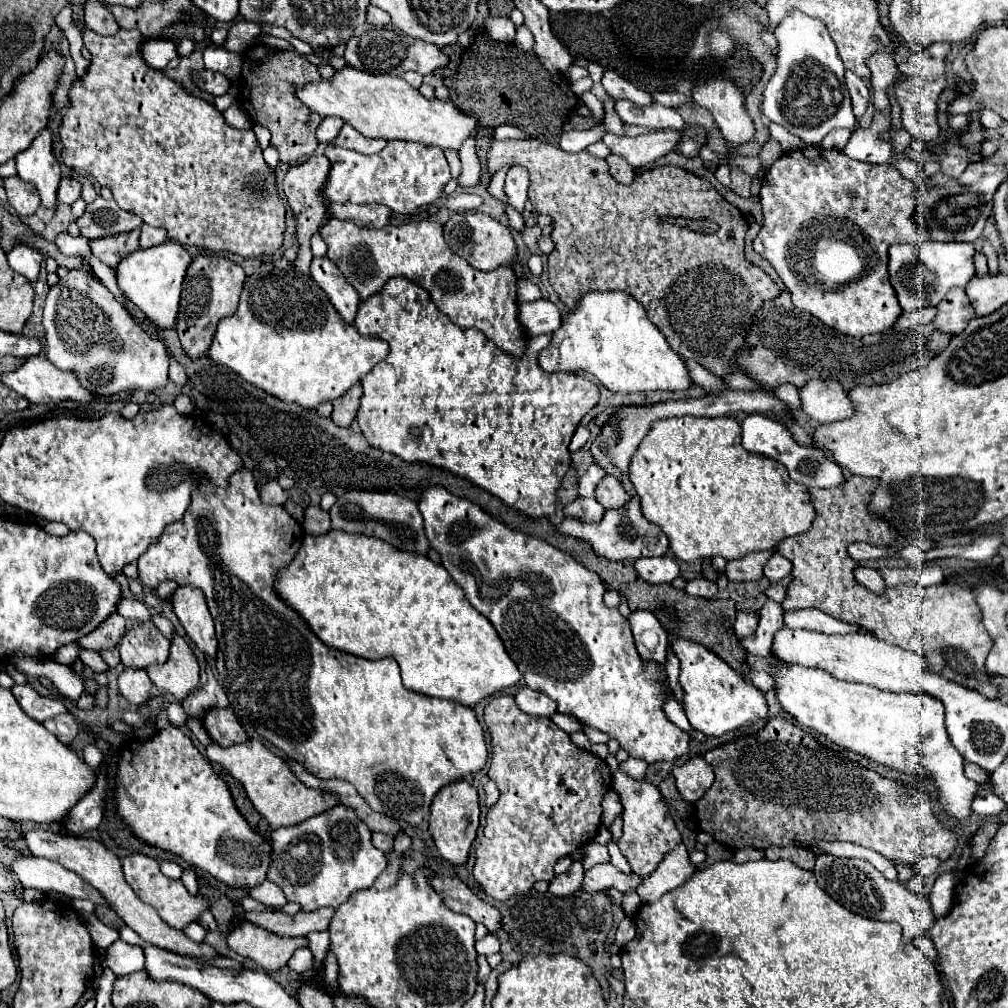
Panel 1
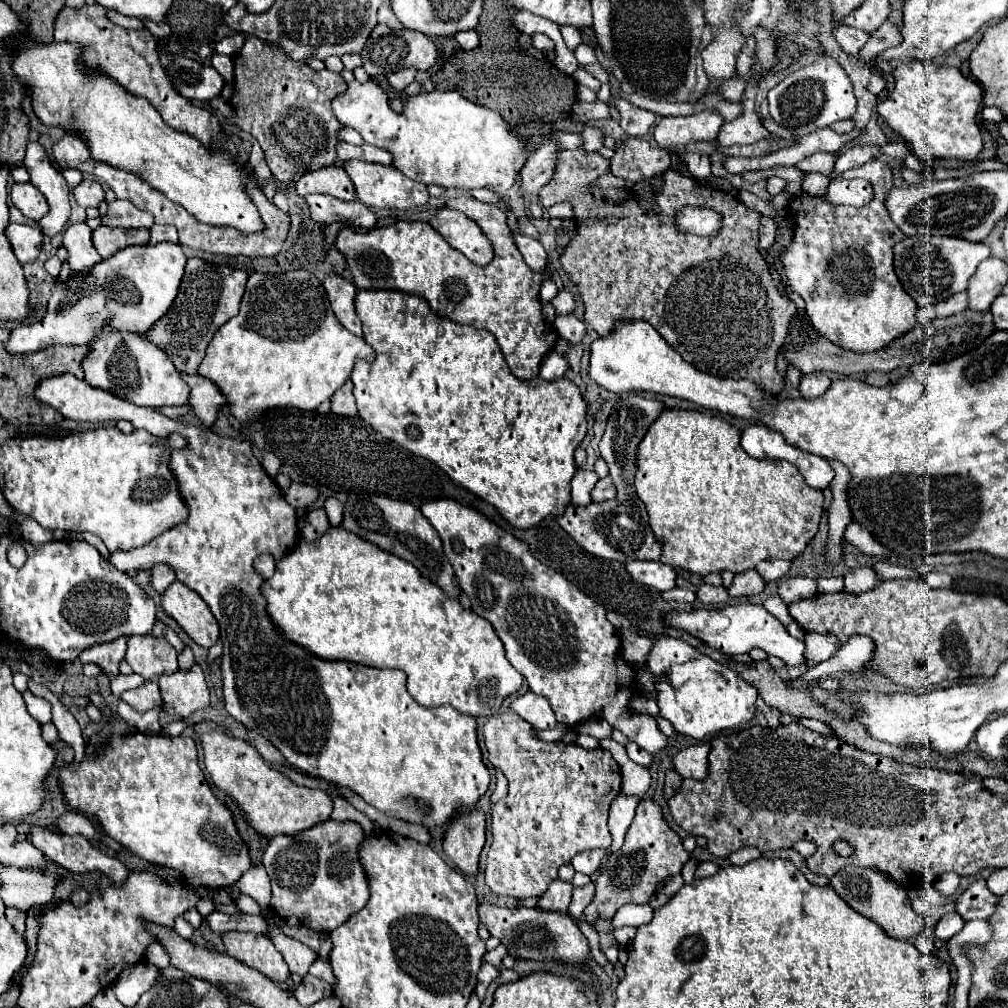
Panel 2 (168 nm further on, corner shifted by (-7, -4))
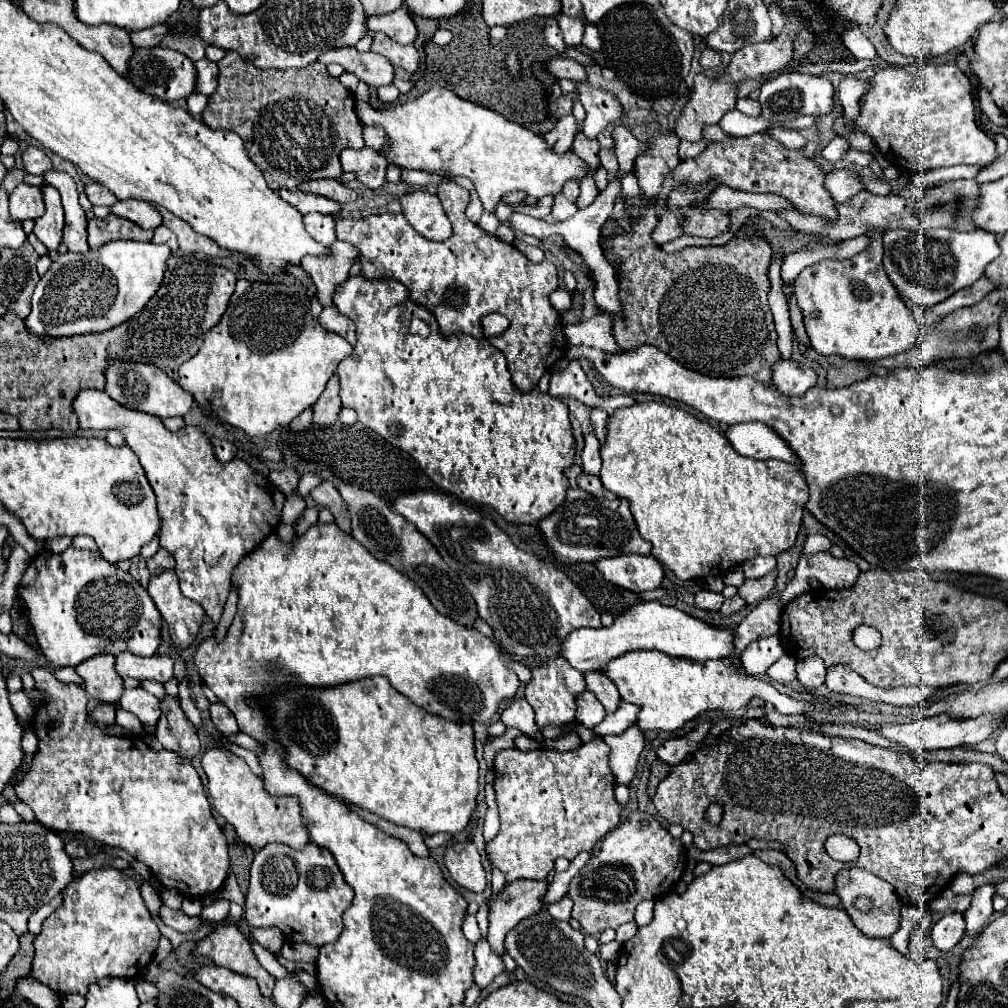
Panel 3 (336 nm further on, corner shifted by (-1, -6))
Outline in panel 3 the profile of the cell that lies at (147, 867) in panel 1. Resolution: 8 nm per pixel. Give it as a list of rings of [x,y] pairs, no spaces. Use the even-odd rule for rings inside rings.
[[[93,869],[81,875],[79,879],[73,879],[63,889],[63,895],[63,907],[55,909],[43,921],[43,929],[35,937],[35,959],[31,973],[27,975],[31,981],[43,983],[59,995],[87,995],[89,985],[101,981],[103,977],[137,977],[145,973],[147,963],[151,963],[155,955],[161,933],[143,901],[141,887],[137,881],[117,869]]]

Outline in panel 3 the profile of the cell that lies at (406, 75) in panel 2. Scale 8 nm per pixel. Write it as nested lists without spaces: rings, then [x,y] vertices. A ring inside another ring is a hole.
[[[343,47],[337,51],[329,51],[321,55],[319,63],[339,63],[347,73],[357,75],[361,81],[373,87],[383,87],[393,83],[395,69],[389,63],[389,59],[377,55],[377,53],[359,53],[353,47]]]

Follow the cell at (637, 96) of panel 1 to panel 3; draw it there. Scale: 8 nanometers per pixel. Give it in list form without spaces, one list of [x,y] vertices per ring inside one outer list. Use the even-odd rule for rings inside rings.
[[[549,59],[547,61],[547,67],[549,67],[549,73],[553,73],[555,77],[563,79],[573,79],[577,83],[581,83],[581,79],[587,79],[587,75],[583,73],[581,75],[581,65],[577,61],[571,61],[571,59]]]

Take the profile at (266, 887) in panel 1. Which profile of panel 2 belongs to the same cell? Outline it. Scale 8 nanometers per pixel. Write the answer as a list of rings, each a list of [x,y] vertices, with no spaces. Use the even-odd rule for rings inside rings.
[[[251,867],[247,873],[241,875],[241,879],[235,883],[235,887],[243,893],[253,897],[259,905],[269,907],[269,899],[271,899],[271,885],[269,885],[269,877],[265,873],[265,869],[259,867]]]

